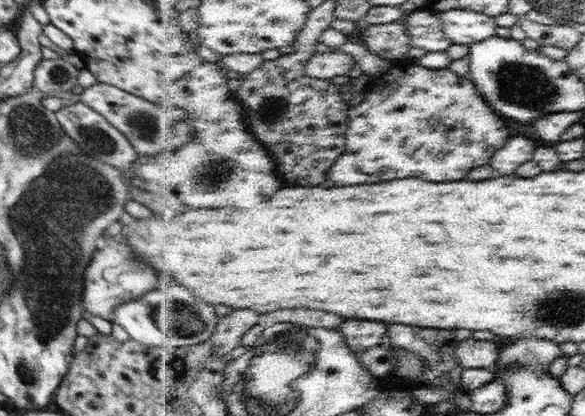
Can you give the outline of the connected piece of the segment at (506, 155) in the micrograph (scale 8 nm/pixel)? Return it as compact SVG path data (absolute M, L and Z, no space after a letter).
M526 135L513 136L503 149L499 149L492 165L496 171L502 171L504 175L512 175L520 165L534 159L532 155L536 147L538 143Z

